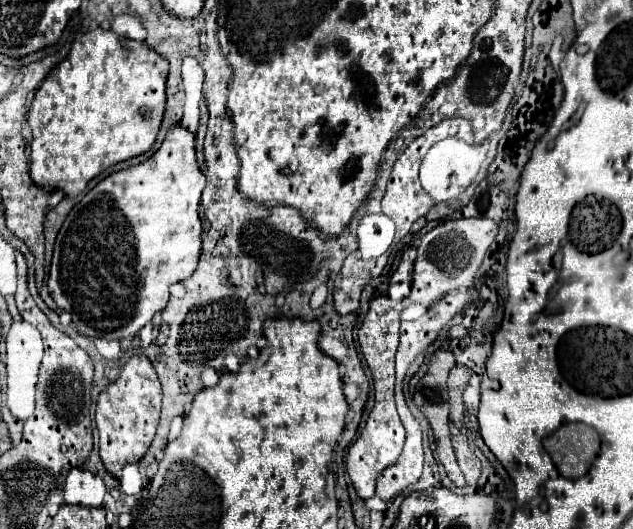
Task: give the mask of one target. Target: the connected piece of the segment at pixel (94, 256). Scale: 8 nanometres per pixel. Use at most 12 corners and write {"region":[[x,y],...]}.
{"region":[[195,135],[99,181],[55,239],[49,295],[125,339],[201,253]]}

